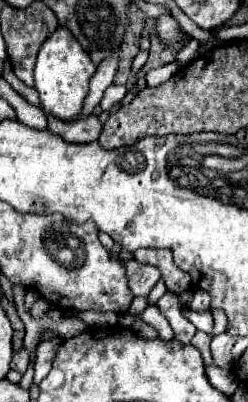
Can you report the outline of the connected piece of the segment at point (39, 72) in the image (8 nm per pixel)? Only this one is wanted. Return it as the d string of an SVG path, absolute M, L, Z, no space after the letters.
M56 28L42 44L34 70L34 88L40 94L42 108L52 112L60 120L74 120L82 110L82 100L88 94L88 80L94 74L96 66L86 54L86 50L66 32L66 28Z

